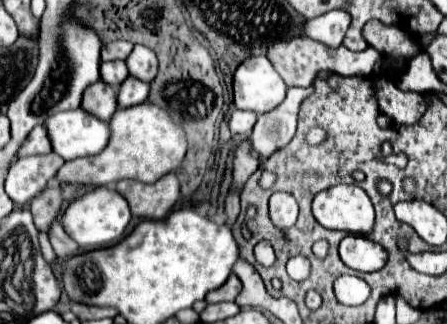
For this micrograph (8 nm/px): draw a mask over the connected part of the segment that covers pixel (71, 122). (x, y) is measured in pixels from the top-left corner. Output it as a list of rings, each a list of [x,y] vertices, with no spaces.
[[[84,109],[54,113],[44,121],[52,151],[66,161],[100,153],[110,137],[108,123],[96,119]]]

